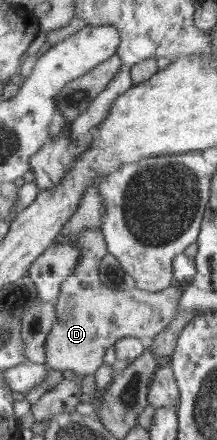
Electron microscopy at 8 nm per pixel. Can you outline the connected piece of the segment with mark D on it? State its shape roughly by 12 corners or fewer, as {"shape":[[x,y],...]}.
{"shape":[[86,229],[45,343],[55,372],[90,376],[108,347],[150,344],[185,288],[112,290],[104,233]]}

